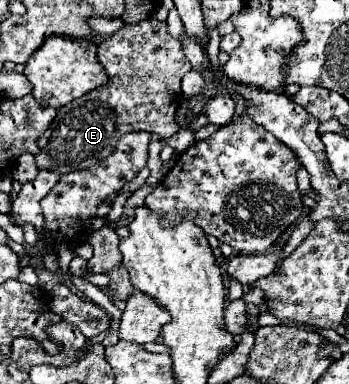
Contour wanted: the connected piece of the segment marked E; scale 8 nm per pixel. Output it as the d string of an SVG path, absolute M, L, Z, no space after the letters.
M152 18L138 24L126 24L98 44L98 60L108 72L108 84L58 110L52 126L38 140L38 168L56 170L58 174L84 170L98 162L96 156L106 158L112 154L118 136L146 130L170 138L180 130L174 122L176 104L180 106L180 80L192 70L192 64L184 58L180 42L168 34L166 22Z

